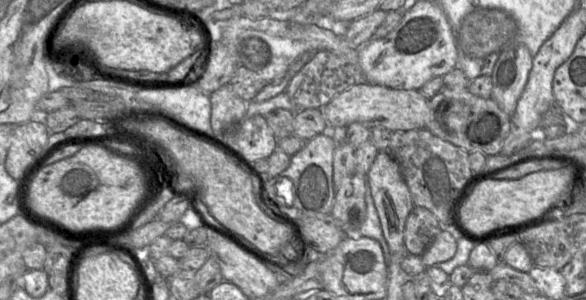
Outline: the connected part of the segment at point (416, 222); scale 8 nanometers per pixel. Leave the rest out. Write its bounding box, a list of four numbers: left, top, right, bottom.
[404,206,441,256]

